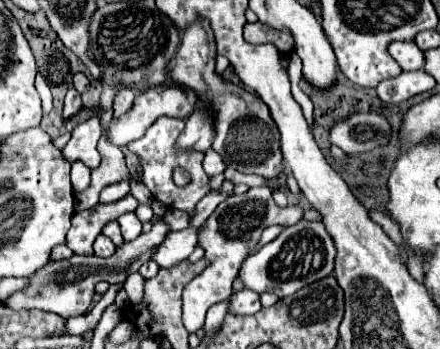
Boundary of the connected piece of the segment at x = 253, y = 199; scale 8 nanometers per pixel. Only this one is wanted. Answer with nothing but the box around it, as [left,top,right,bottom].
[183,186,321,332]

